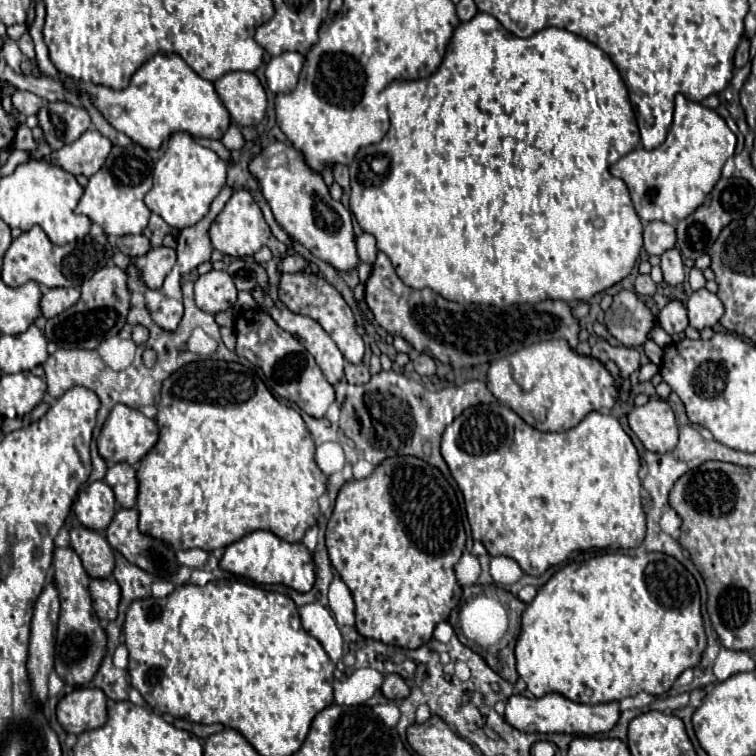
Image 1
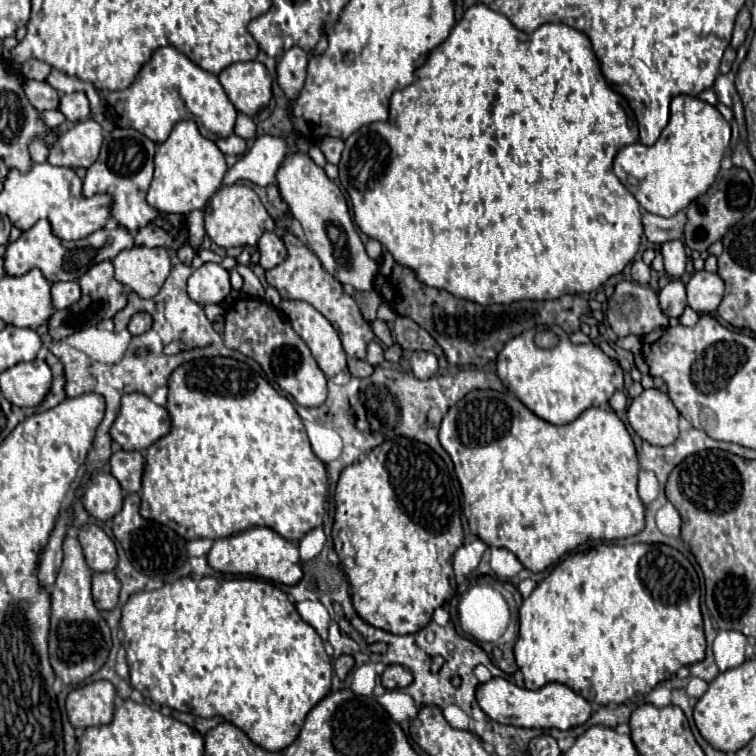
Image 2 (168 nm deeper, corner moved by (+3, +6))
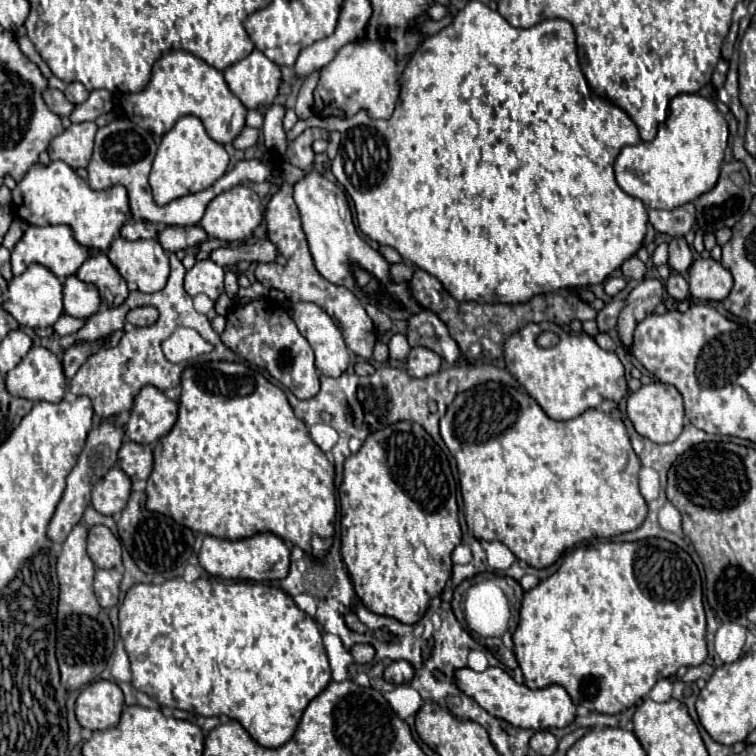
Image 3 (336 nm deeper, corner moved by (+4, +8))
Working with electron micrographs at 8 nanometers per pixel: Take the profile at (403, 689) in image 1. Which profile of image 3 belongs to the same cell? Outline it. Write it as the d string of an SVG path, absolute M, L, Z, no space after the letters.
M394 661L384 669L384 681L392 685L408 685L414 677L414 667L408 661Z

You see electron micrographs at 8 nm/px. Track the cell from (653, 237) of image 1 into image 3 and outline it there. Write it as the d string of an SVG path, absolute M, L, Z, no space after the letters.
M688 203L672 211L648 209L648 217L656 231L668 233L672 237L680 237L680 235L686 235L692 229L692 225L696 223L696 207L694 203Z

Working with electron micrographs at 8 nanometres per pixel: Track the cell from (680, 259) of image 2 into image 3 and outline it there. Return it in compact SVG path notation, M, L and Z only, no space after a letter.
M676 237L672 243L670 243L670 259L668 259L668 265L678 271L678 273L686 273L688 267L692 265L692 251L686 243L684 237Z

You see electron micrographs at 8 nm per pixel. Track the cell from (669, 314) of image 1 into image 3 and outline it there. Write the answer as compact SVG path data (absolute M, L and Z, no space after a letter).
M672 273L666 281L666 291L676 299L676 301L684 301L688 297L688 283L680 273Z

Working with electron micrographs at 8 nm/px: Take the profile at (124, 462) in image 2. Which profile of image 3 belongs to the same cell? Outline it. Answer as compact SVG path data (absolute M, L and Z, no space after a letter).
M126 441L118 451L118 465L126 471L132 481L148 479L152 471L152 449L150 445Z

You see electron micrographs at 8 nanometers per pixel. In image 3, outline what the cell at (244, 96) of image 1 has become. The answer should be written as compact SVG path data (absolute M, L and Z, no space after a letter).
M254 49L242 61L230 65L224 71L230 91L248 107L272 105L280 87L280 67L270 61L264 53Z

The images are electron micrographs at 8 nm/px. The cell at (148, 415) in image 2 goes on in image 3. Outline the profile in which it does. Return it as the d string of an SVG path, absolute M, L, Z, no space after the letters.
M146 385L134 399L126 437L136 443L154 443L164 437L178 417L178 401L166 397L154 385Z

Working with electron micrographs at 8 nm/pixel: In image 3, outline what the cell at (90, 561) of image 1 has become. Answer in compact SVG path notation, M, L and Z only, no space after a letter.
M106 525L90 527L88 555L100 569L122 567L122 545Z

